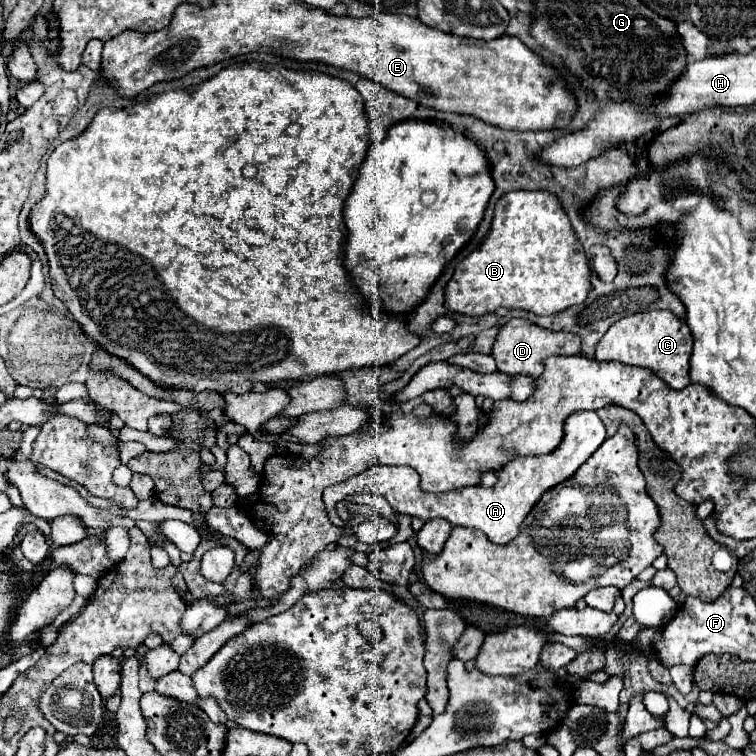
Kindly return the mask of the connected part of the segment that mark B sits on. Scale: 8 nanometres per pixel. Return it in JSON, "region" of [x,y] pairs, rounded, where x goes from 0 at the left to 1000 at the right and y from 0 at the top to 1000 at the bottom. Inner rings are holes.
{"region":[[[673,253],[655,271],[649,306],[639,324],[615,340],[589,380],[591,409],[612,417],[642,417],[657,409],[692,409],[731,417],[774,401],[782,385],[782,356],[737,258],[726,253]]]}

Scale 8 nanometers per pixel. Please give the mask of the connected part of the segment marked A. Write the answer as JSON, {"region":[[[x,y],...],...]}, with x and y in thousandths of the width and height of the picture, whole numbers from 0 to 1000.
{"region":[[[761,544],[747,554],[745,581],[742,586],[726,599],[726,602],[702,602],[702,604],[679,604],[673,612],[660,618],[655,626],[655,642],[639,644],[607,644],[589,652],[567,652],[557,649],[557,631],[546,618],[512,618],[512,615],[496,615],[448,642],[433,644],[427,652],[427,663],[433,671],[433,679],[438,689],[443,689],[443,665],[459,660],[470,652],[499,652],[507,655],[515,668],[525,679],[538,679],[544,684],[557,684],[560,689],[567,687],[591,687],[599,694],[607,697],[623,697],[634,700],[644,708],[652,718],[673,718],[684,710],[687,694],[702,676],[702,671],[713,663],[713,657],[731,642],[753,634],[779,604],[782,599],[800,583],[800,562],[795,560],[792,549],[787,544]]]}

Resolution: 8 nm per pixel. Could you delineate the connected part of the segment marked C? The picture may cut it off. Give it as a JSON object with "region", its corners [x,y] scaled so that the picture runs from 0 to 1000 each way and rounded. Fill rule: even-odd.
{"region":[[[851,411],[819,422],[798,443],[787,462],[790,478],[819,478],[827,483],[845,483],[861,488],[885,512],[903,515],[911,504],[911,472],[917,446],[903,422],[896,422],[888,411]]]}

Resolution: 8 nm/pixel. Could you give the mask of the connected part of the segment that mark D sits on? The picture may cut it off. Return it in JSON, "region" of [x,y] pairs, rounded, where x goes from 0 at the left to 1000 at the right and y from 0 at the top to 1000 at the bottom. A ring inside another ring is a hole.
{"region":[[[673,422],[652,456],[649,470],[657,478],[657,488],[671,496],[702,496],[713,499],[721,488],[718,478],[726,470],[766,470],[769,467],[769,448],[766,443],[750,440],[750,438],[721,438],[721,433],[710,433],[708,427],[700,427],[697,422]]]}

